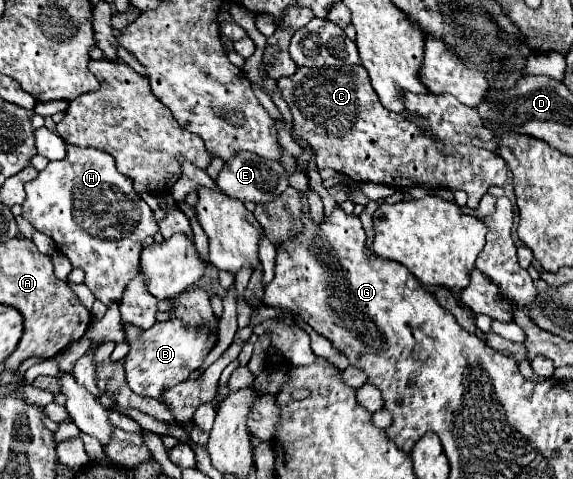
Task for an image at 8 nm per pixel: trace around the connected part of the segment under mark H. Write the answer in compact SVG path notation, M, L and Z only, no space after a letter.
M67 145L67 157L63 161L49 161L49 165L33 181L25 183L25 191L27 199L23 203L23 217L37 231L49 235L57 243L59 251L69 257L73 267L85 271L85 285L99 301L105 305L119 301L127 283L137 277L137 261L143 241L153 237L159 231L159 225L153 219L149 205L135 195L131 181L117 171L115 159L97 149Z

